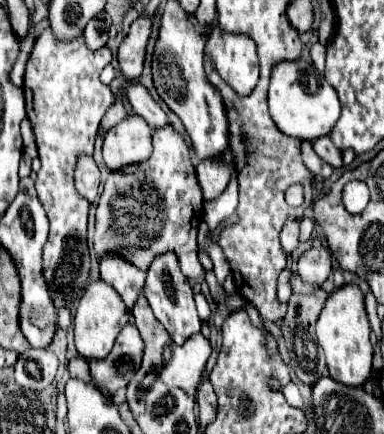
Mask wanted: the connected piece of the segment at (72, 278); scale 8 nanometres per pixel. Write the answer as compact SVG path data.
M49 27L35 39L35 47L27 61L23 89L25 89L25 101L27 101L27 117L37 137L37 149L39 149L39 159L41 159L41 169L37 173L35 187L51 223L49 239L43 247L43 277L45 277L55 309L75 305L89 277L89 249L87 249L89 201L77 193L73 185L73 169L75 169L79 153L93 155L93 143L99 131L99 123L105 111L109 109L109 105L113 105L115 101L115 95L111 93L111 89L99 81L99 73L109 61L111 61L111 51L107 47L91 51L85 47L83 37L77 37L71 43L59 41L57 37L53 37Z

